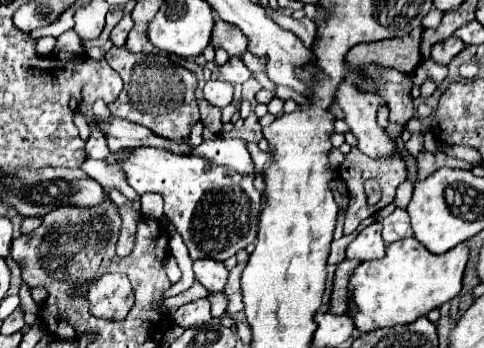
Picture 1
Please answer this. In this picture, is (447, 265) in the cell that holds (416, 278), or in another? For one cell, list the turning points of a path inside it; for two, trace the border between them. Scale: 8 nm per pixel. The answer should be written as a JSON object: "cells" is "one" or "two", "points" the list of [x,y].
{"cells":"one","points":[[450,272]]}

